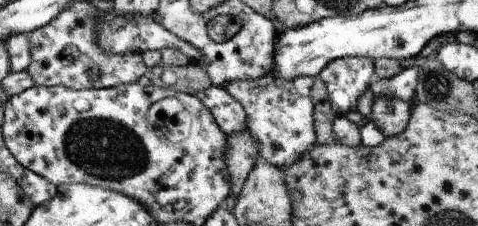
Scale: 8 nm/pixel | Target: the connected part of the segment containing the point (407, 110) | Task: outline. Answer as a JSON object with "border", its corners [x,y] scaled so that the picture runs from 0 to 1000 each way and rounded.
{"border":[[[828,429],[787,438],[778,465],[778,535],[805,606],[831,597],[854,549],[864,460],[839,447]]]}

